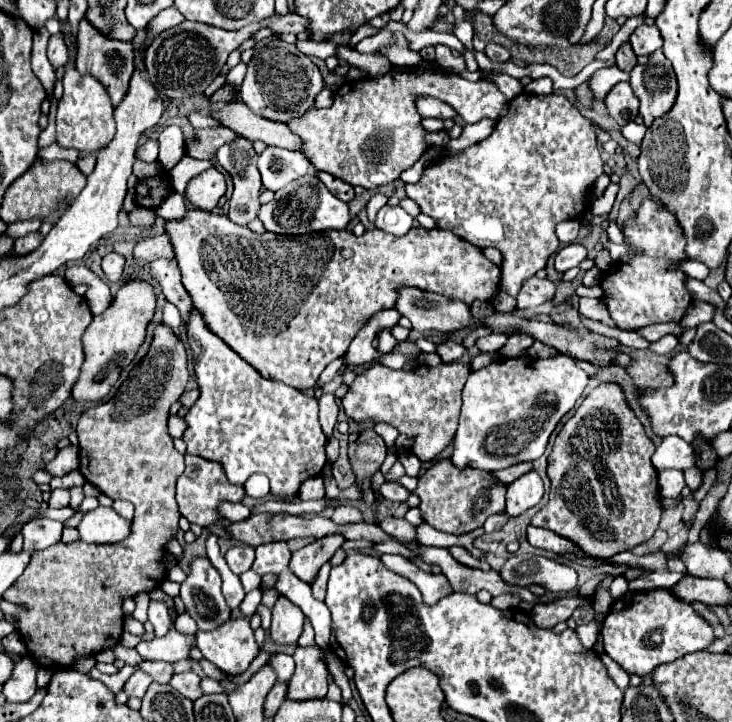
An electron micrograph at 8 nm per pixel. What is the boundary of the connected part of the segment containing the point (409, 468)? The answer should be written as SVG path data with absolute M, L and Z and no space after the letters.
M411 452L409 454L401 454L401 462L405 466L405 472L409 476L417 476L419 474L419 468L421 468L421 460L417 456L413 456Z

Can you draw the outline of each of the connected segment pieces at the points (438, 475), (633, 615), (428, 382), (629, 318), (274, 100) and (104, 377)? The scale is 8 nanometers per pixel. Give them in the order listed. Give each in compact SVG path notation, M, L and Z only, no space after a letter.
M449 458L435 462L417 484L417 494L421 498L419 510L427 524L447 534L465 534L475 528L481 528L483 522L493 516L493 512L505 510L505 488L507 484L499 482L493 472L481 472L473 468L457 468Z
M669 588L649 592L627 592L609 610L603 622L605 654L609 654L629 674L645 676L665 662L673 662L689 652L707 650L715 642L713 626Z
M463 362L441 364L437 368L415 366L411 370L391 370L383 364L375 364L369 370L357 374L347 396L341 400L341 406L345 414L357 422L387 422L401 434L413 436L413 454L417 454L423 462L433 460L455 436L461 408L461 390L469 372L471 366Z
M645 200L641 204L641 208L637 210L637 216L625 224L623 234L625 234L625 242L631 244L635 250L641 250L641 254L637 254L627 264L611 266L599 280L599 284L605 290L603 302L609 308L611 318L617 322L617 326L621 330L637 330L637 328L657 324L657 322L679 322L683 318L687 306L691 304L691 294L685 290L685 274L675 266L679 260L687 258L685 238L683 238L683 232L679 228L675 216L659 202Z
M273 42L255 50L251 62L247 64L239 96L257 116L289 122L295 116L303 116L313 106L313 100L321 90L323 76L311 58L299 52L295 44Z
M131 280L117 292L109 310L95 316L83 334L85 362L73 386L71 398L81 400L81 398L107 396L111 386L117 382L123 366L127 366L137 354L137 348L145 338L145 328L153 318L153 312L155 312L155 294L151 284L143 280Z

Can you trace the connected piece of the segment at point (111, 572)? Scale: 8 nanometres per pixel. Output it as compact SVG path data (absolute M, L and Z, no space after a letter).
M167 324L155 326L155 336L149 346L145 358L131 370L129 378L121 384L115 398L89 408L81 414L77 424L79 436L79 460L81 474L97 486L103 494L111 498L129 500L135 506L135 518L131 522L131 534L121 544L87 544L87 542L57 542L37 554L33 554L31 564L21 574L21 578L5 592L5 600L15 604L25 604L29 612L19 614L19 634L27 644L31 658L47 668L59 670L73 666L81 656L97 654L105 648L115 648L123 634L123 610L121 600L127 596L135 596L139 592L149 592L165 580L165 564L161 560L161 552L165 542L177 534L177 500L173 496L173 488L181 472L185 470L183 454L173 448L173 440L167 434L167 418L169 408L185 390L189 378L187 370L187 348L183 340L169 328Z

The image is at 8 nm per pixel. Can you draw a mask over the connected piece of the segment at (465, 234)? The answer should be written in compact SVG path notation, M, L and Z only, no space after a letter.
M521 92L519 96L515 96L513 100L509 100L509 106L507 106L507 114L497 120L495 124L495 130L491 132L491 136L487 136L485 140L477 142L477 144L471 144L469 148L461 150L461 152L455 152L455 154L447 154L443 160L439 162L433 162L431 166L425 168L423 176L419 182L415 184L405 184L405 190L407 190L407 196L411 200L415 200L421 208L423 214L431 216L439 228L443 230L451 230L453 234L465 238L467 242L475 244L477 248L497 248L501 254L503 254L503 264L501 264L501 290L507 292L509 296L517 296L519 290L521 290L521 284L529 278L533 278L539 270L543 270L547 266L547 260L551 254L555 254L559 250L559 238L555 234L555 226L563 220L581 220L591 204L591 186L595 184L595 180L603 174L603 160L601 160L601 154L599 154L599 148L597 148L597 138L595 138L595 132L591 130L591 122L577 110L575 104L571 104L565 96L557 96L557 94L551 94L551 96L535 96L535 94L527 94L527 92Z

